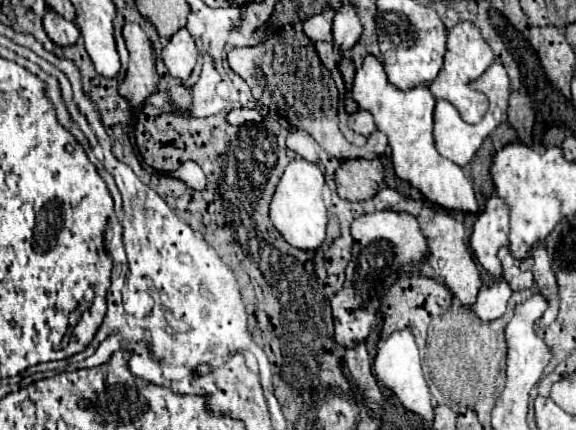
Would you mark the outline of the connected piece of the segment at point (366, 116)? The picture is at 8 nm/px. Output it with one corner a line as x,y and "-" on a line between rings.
357,110
349,116
349,126
353,132
357,134
363,134
363,136
369,136
371,132
375,132
375,120
373,116
367,112
367,110

